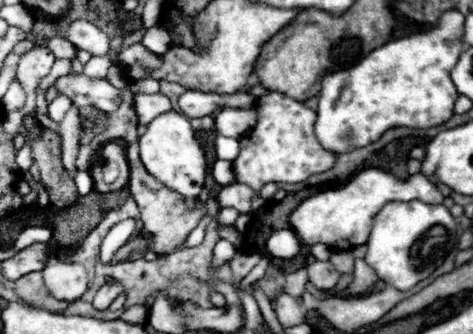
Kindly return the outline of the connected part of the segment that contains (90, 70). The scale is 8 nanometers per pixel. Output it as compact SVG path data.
M92 57L86 65L84 65L84 75L92 77L92 79L106 79L106 71L110 67L110 59L104 57Z

